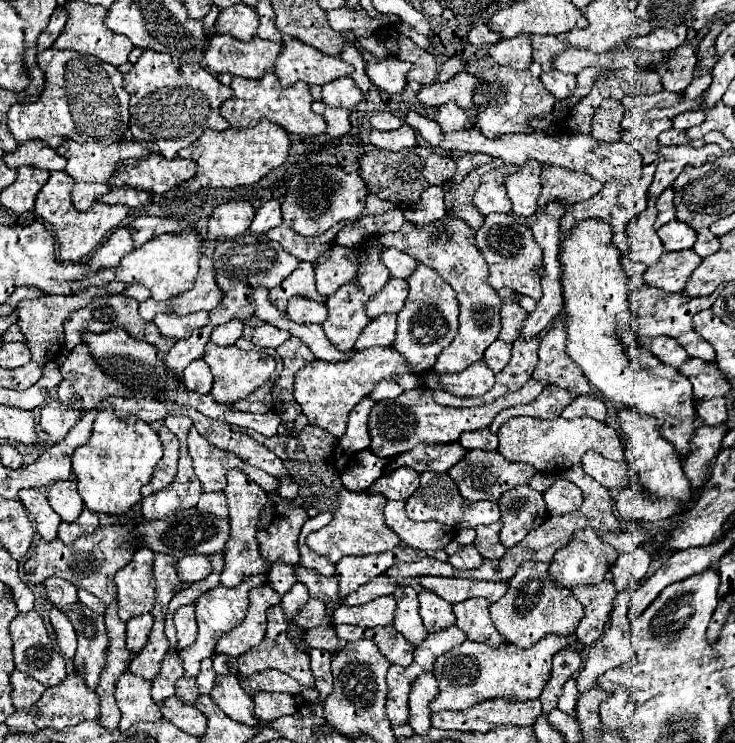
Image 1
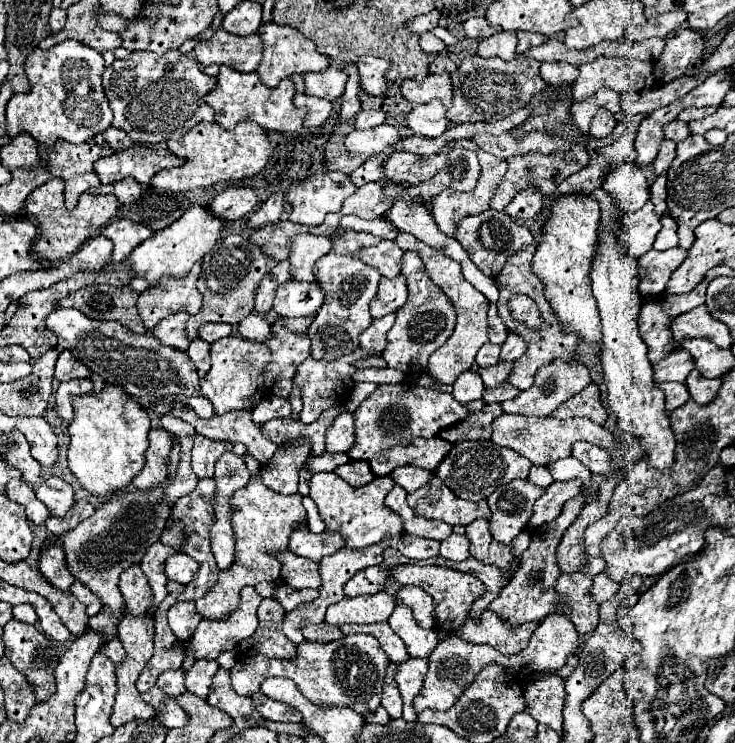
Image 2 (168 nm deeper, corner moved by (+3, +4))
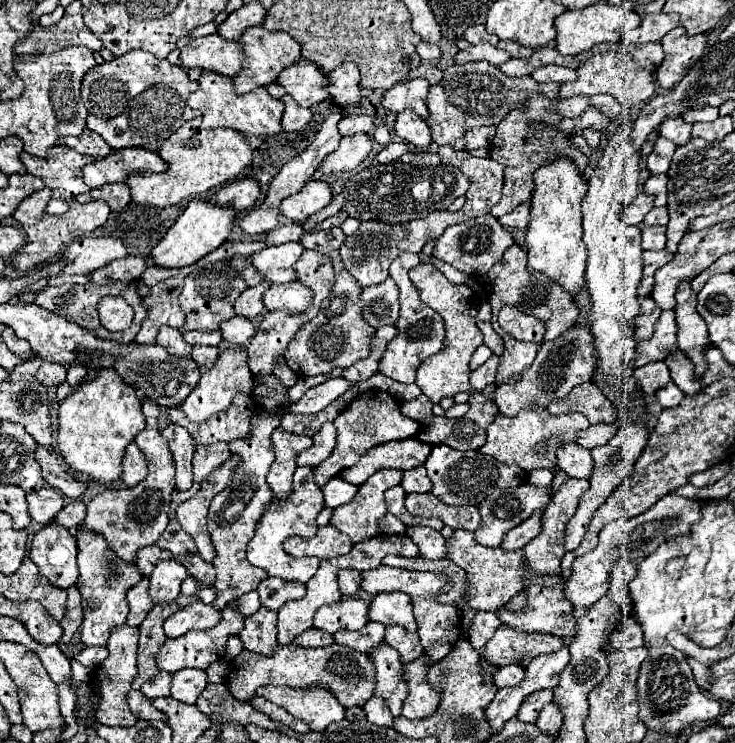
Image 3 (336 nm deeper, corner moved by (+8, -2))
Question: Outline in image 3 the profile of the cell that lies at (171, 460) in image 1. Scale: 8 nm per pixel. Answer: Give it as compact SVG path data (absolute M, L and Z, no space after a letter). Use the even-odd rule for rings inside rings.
M130 442L126 446L126 456L122 460L122 476L120 476L120 480L126 486L136 486L138 482L142 482L146 478L146 474L148 474L146 458L138 450L138 446L134 442Z

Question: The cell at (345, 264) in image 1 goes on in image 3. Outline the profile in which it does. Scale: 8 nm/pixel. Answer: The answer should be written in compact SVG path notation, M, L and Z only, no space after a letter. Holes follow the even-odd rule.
M286 242L280 246L268 246L250 256L250 264L258 268L264 280L272 284L284 284L296 280L294 262L300 258L304 248L298 242Z

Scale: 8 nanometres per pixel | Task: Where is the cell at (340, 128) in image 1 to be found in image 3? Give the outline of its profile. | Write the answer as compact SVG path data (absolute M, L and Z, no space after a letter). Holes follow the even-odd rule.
M284 94L280 98L284 102L284 114L282 114L282 128L286 132L296 132L302 130L310 120L312 120L312 112L308 108L298 106L288 94Z

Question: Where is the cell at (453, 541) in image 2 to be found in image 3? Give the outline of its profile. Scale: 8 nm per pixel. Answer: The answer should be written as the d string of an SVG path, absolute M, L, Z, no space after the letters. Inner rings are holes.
M410 526L406 534L414 540L422 558L426 560L446 558L446 540L442 538L440 532L426 528L426 526Z

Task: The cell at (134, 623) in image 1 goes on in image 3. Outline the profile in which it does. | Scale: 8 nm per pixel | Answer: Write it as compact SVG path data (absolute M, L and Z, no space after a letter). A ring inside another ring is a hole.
M122 624L114 628L108 642L108 658L96 668L96 678L100 682L100 706L96 708L96 720L106 726L134 726L136 716L130 712L126 704L126 692L136 676L136 648L138 648L138 628L130 628Z

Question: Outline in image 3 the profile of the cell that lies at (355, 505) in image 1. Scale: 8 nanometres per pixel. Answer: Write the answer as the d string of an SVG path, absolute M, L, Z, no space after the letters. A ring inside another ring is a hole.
M384 468L384 470L378 470L374 472L356 492L354 500L350 500L350 504L342 504L338 508L334 508L334 514L332 514L332 520L330 524L336 526L340 532L348 534L350 540L356 542L364 542L368 538L374 538L374 536L380 536L380 528L378 528L378 520L386 514L386 504L384 504L384 492L396 484L400 484L402 480L402 472L400 470L392 470L392 468Z

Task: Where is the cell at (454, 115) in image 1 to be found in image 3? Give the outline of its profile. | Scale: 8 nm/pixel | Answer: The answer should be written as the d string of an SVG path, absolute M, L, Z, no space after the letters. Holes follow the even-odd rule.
M402 110L398 116L396 116L396 126L394 126L394 132L396 136L406 142L406 144L414 144L418 148L428 148L432 138L430 138L430 128L428 124L416 116L414 112L410 110Z

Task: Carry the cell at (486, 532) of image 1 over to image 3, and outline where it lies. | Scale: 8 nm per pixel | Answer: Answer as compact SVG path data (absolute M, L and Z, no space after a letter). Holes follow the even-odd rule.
M454 530L454 534L446 540L448 544L448 560L460 566L466 572L466 604L472 610L498 610L510 598L514 598L526 584L542 584L554 586L562 584L562 574L558 576L534 576L534 572L526 570L524 550L502 550L502 548L486 548L474 540L474 534L468 530Z

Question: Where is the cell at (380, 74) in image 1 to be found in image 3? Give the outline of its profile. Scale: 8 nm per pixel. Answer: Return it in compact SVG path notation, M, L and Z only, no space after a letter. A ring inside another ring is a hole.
M342 64L340 68L326 74L328 78L328 94L338 106L360 102L360 74L354 64Z

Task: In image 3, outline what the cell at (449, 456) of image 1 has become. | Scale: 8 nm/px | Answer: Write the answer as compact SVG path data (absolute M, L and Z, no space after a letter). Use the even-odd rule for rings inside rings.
M406 438L396 442L386 442L370 448L358 464L342 470L338 476L342 480L360 486L370 474L374 474L380 468L398 468L398 470L410 470L426 462L426 456L430 454L430 444L420 442L418 438Z

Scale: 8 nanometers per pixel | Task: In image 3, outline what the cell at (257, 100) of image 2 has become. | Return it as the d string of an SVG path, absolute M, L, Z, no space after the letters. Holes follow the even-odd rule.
M202 70L202 74L198 78L198 84L200 84L200 88L190 94L188 106L192 110L200 110L204 126L208 130L232 128L240 134L254 134L254 136L268 136L268 134L282 132L280 120L282 120L284 104L280 100L272 98L266 92L266 88L256 88L254 92L238 96L234 92L234 84L232 84L230 78L220 76L216 72L208 72L208 70Z

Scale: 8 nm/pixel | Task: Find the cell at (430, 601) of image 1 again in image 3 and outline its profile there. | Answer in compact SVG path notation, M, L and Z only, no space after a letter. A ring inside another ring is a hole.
M382 592L376 594L370 602L370 620L382 622L384 626L400 624L410 632L416 632L416 622L412 616L412 602L410 596L404 592Z

